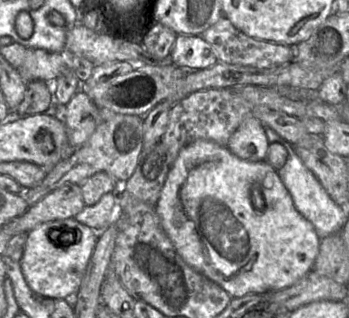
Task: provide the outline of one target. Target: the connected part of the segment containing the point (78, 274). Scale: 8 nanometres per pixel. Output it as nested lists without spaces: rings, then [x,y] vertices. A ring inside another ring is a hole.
[[[74,218],[42,223],[28,232],[21,269],[28,286],[38,295],[72,299],[78,292],[98,240],[97,233]]]

